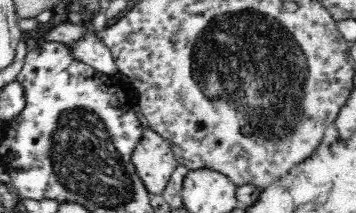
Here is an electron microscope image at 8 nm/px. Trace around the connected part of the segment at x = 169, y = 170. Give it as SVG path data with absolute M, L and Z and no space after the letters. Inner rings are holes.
M146 124L137 141L131 162L150 194L161 194L167 181L179 166L171 144Z

